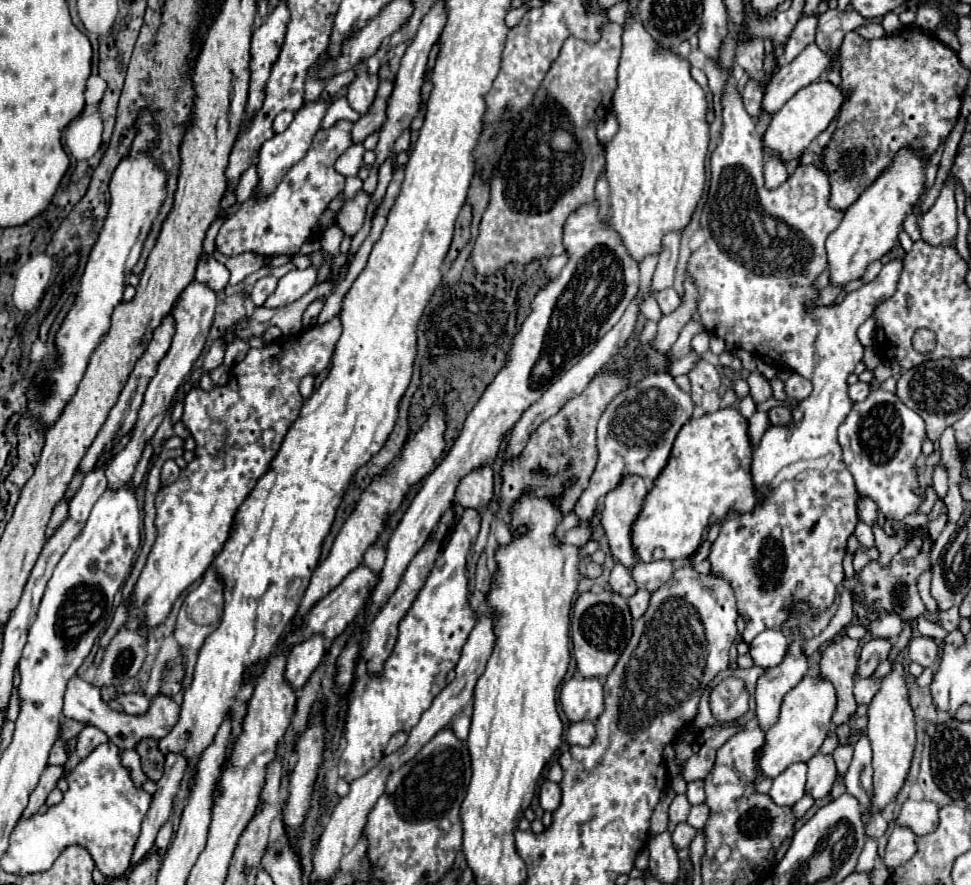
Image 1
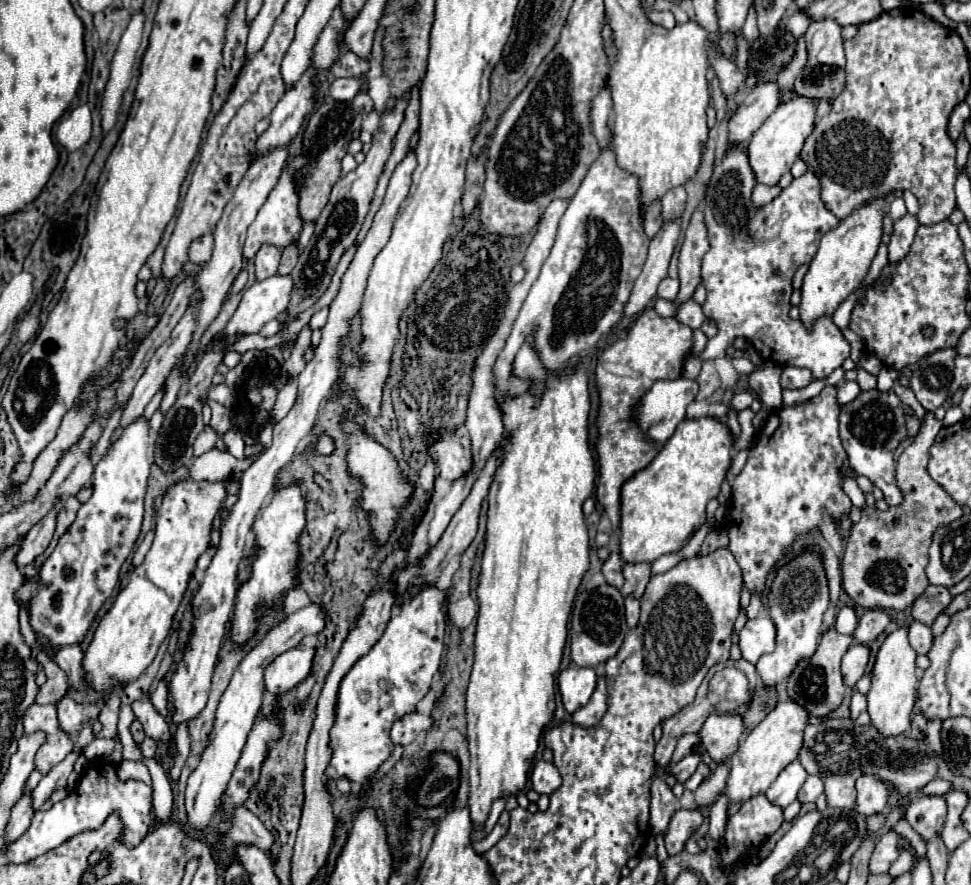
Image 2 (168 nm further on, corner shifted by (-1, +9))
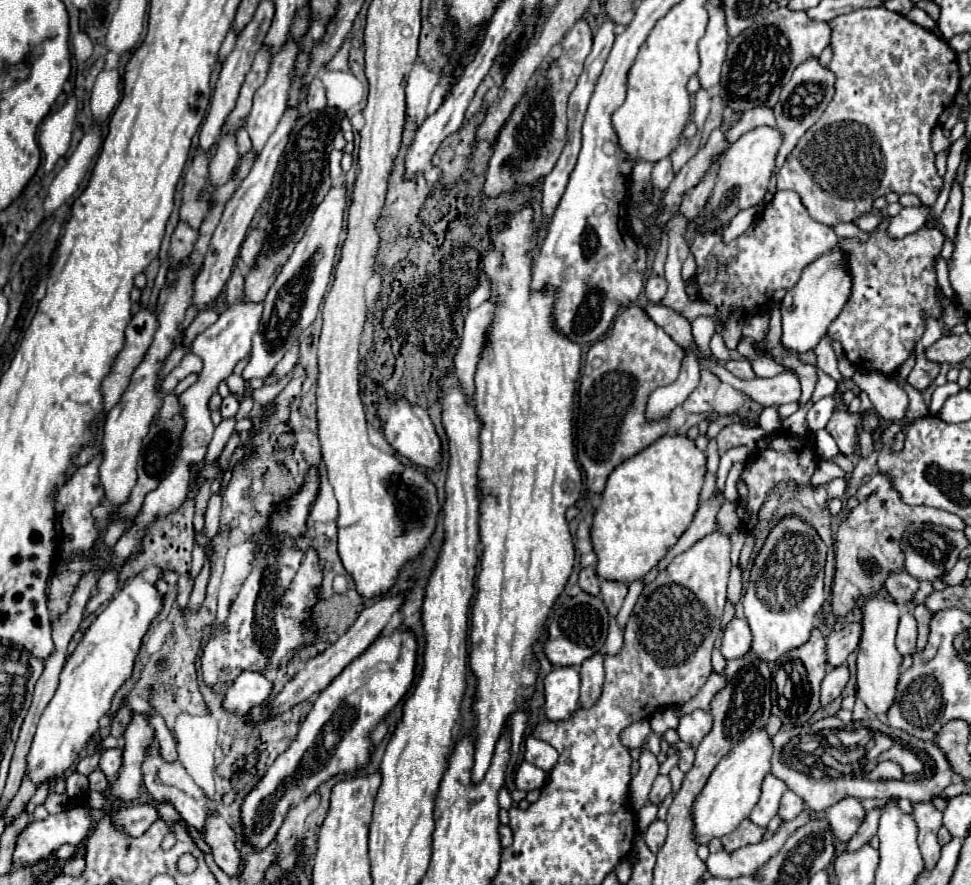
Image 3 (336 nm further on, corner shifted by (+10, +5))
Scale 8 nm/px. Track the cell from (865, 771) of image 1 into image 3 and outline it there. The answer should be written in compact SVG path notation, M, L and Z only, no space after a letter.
M849 796L849 798L843 798L841 802L837 802L835 806L831 806L825 812L825 816L827 816L827 822L831 824L835 838L841 842L847 842L861 826L861 822L865 818L865 808L861 806L859 798Z

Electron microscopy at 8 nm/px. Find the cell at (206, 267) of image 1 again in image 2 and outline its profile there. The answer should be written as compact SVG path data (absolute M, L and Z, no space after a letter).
M204 234L200 238L196 238L192 244L190 244L190 262L194 264L206 264L208 258L212 256L212 234Z

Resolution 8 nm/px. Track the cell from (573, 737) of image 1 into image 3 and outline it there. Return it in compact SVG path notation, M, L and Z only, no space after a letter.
M595 654L593 658L587 658L581 668L581 698L579 698L579 708L591 708L599 696L601 696L601 686L605 680L603 672L603 656Z

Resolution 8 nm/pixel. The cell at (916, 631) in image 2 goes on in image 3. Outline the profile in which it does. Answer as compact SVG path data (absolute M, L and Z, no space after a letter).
M905 610L899 620L899 630L897 630L897 650L907 656L915 654L915 640L917 640L917 622L915 616Z

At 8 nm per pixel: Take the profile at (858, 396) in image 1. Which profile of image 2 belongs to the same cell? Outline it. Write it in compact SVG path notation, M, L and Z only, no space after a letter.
M844 382L844 384L838 388L836 398L838 398L840 406L844 406L844 404L852 402L852 400L854 400L858 394L860 394L860 386L858 386L856 382Z

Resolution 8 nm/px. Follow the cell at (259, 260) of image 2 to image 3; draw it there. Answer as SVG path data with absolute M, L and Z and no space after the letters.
M253 228L253 230L249 232L249 236L245 238L243 246L241 246L241 260L243 260L249 268L253 268L253 266L257 264L257 256L259 256L261 248L263 248L263 234L261 234L257 228Z

